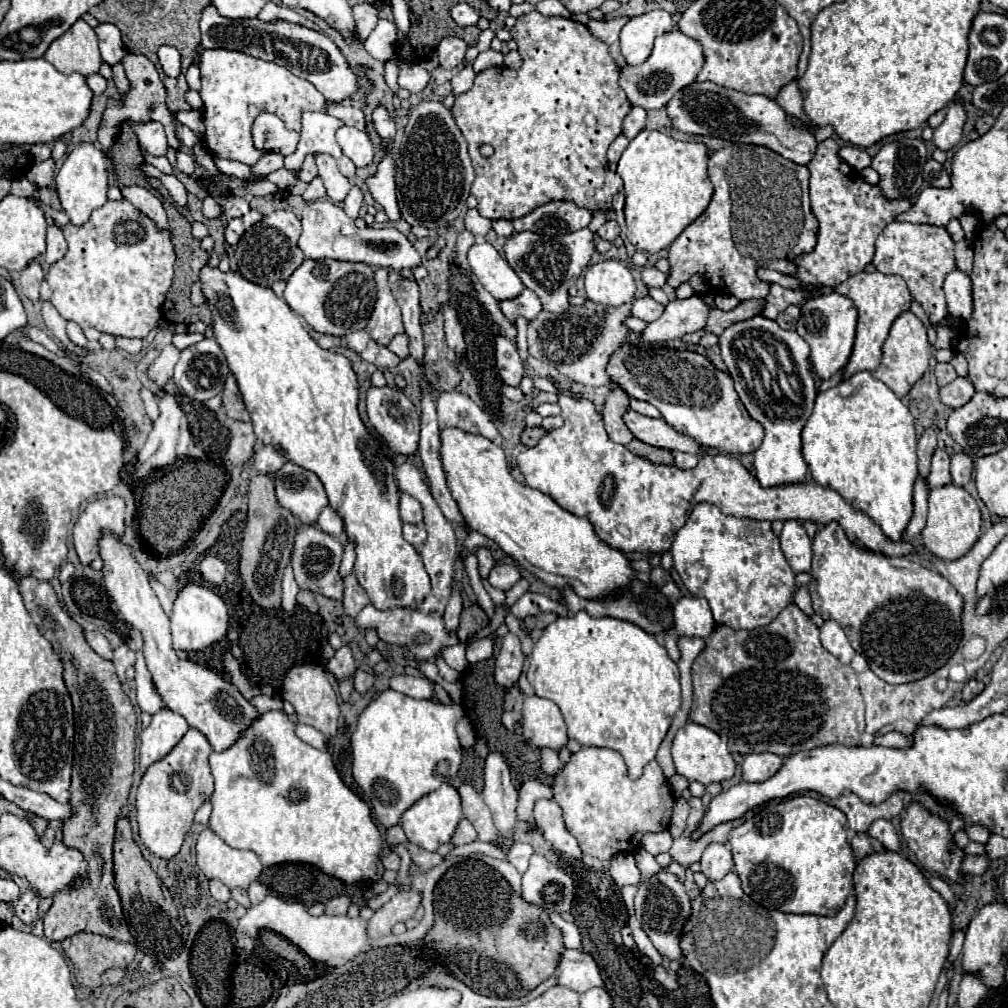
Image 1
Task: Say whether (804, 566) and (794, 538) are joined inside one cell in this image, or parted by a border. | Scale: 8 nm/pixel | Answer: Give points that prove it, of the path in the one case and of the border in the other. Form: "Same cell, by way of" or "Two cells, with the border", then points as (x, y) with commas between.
Same cell, by way of (807, 556)

